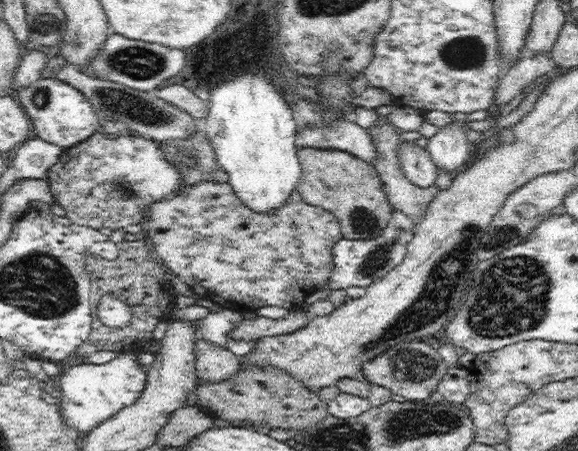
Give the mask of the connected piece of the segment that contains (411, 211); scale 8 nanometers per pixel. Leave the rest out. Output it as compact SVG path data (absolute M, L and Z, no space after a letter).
M380 119L377 124L370 126L366 130L375 147L375 160L372 164L378 170L388 203L393 209L401 211L406 217L411 218L424 215L428 205L430 205L430 201L436 197L439 189L435 185L419 188L406 179L406 176L400 170L400 164L398 164L398 143L402 143L400 138L401 129L392 124L389 119Z

